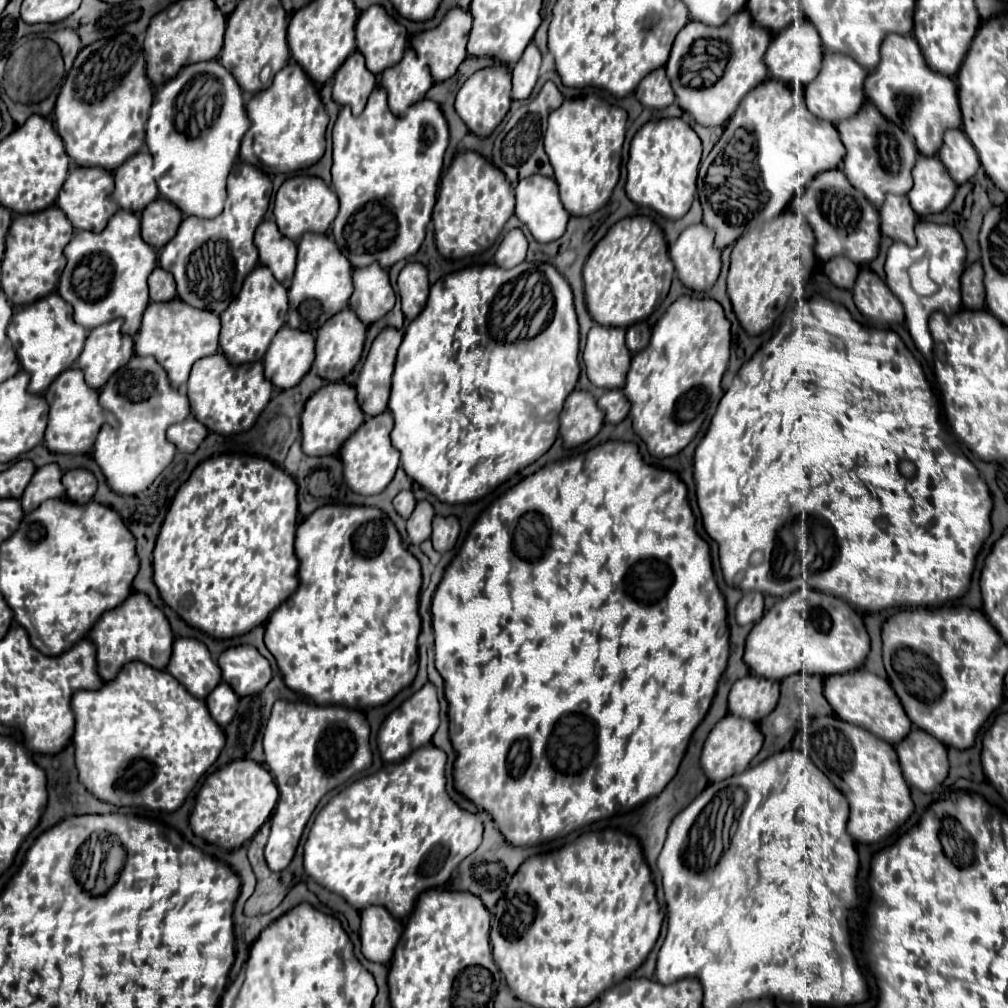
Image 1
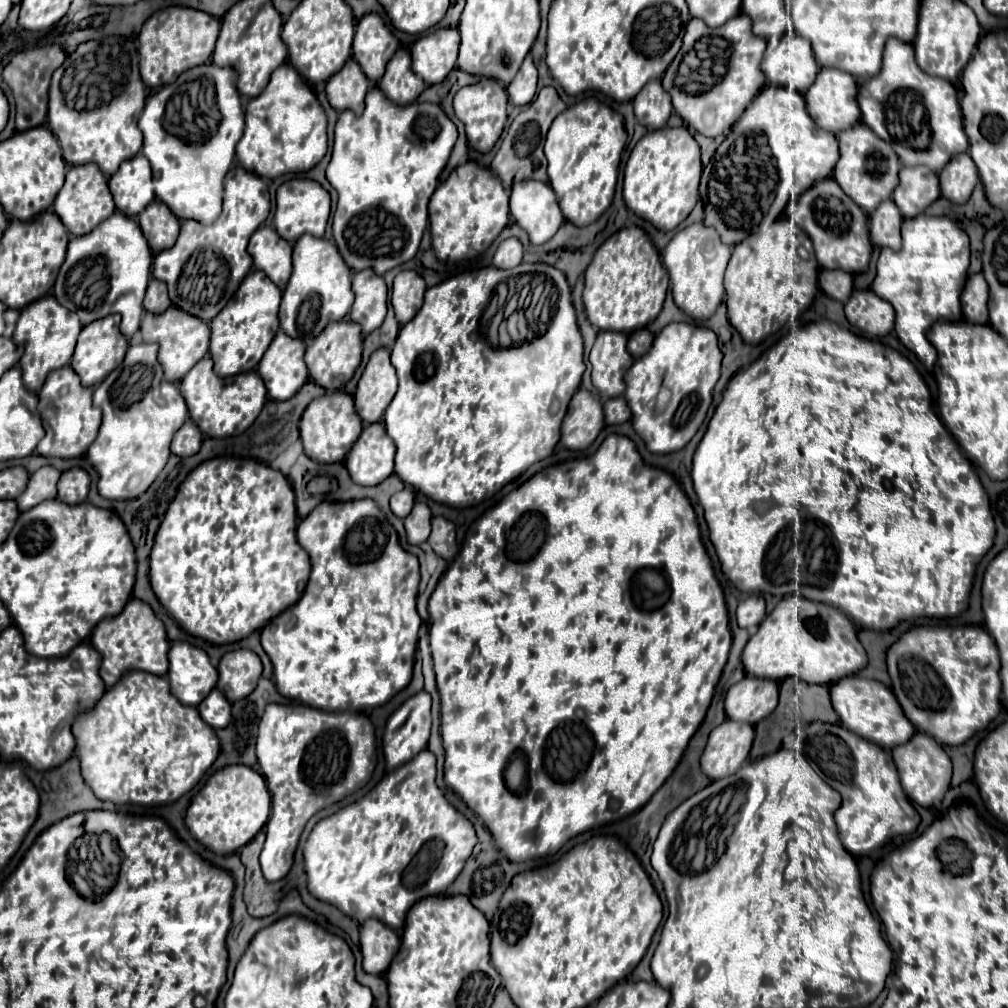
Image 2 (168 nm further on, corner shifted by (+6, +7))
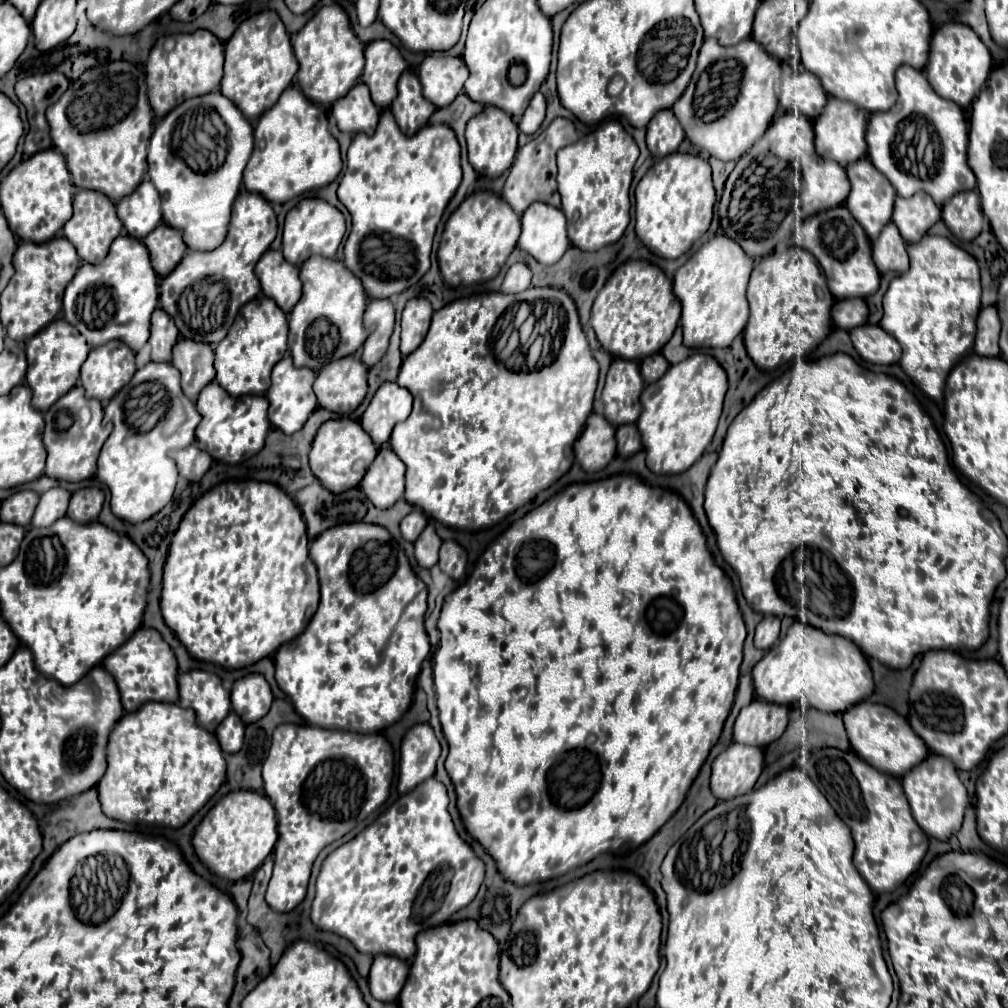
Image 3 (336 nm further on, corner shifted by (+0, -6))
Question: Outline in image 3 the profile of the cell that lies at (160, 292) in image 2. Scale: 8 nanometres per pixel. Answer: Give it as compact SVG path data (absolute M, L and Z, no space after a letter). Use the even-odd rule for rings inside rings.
M156 308L152 312L152 328L150 328L150 346L152 346L152 360L156 362L170 362L172 346L178 340L178 328L174 326L174 320L170 320L170 314L166 314L162 308Z

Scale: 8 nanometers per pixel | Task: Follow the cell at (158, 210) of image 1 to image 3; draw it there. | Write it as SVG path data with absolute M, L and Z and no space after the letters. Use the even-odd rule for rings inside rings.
M160 224L146 238L144 244L150 252L152 268L158 276L166 276L174 270L174 266L182 260L188 246L182 238L182 230L172 228L168 224Z

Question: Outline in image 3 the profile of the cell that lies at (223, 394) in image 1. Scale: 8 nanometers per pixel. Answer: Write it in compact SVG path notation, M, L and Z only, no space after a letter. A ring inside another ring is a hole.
M210 382L198 394L196 408L202 414L202 422L196 428L196 444L216 460L236 464L262 450L264 438L270 430L270 420L266 420L268 400L264 396L242 396L242 400L234 400L234 396L216 382Z

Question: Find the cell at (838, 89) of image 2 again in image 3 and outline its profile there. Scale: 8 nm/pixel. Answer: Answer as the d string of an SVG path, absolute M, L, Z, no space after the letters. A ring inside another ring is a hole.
M828 96L826 112L814 120L814 134L816 134L816 152L824 158L836 160L842 166L848 166L850 162L866 156L866 122L868 114L860 108L854 108L854 104L846 104L846 100L834 100L834 96Z

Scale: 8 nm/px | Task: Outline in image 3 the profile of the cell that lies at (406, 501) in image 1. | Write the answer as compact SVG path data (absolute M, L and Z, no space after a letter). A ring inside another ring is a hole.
M414 510L410 512L408 516L402 518L400 522L400 530L402 530L402 536L408 540L408 542L414 542L418 538L418 534L424 530L424 526L428 524L428 518L422 510Z

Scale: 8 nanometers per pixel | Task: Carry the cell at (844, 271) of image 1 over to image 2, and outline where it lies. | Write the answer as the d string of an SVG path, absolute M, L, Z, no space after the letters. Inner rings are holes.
M822 269L820 271L820 287L828 297L832 297L840 303L846 303L854 289L852 275L848 275L846 271L824 271Z

